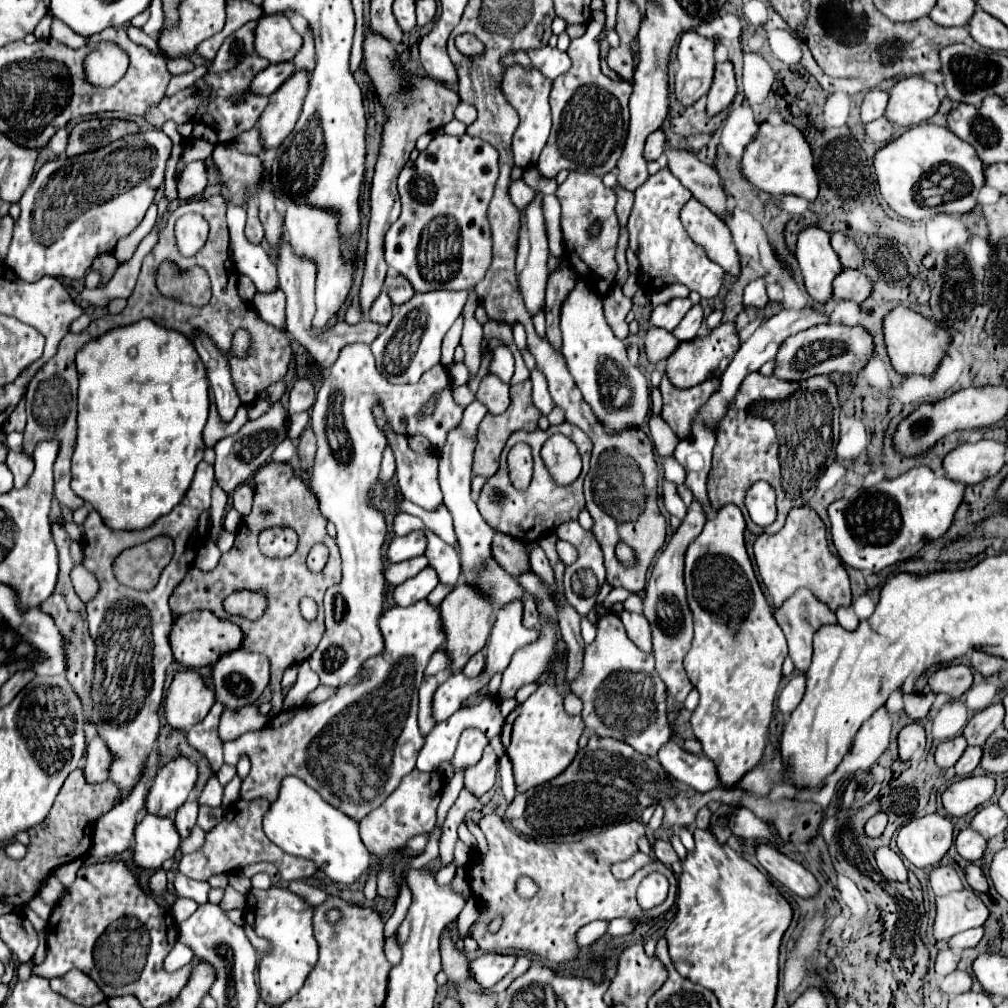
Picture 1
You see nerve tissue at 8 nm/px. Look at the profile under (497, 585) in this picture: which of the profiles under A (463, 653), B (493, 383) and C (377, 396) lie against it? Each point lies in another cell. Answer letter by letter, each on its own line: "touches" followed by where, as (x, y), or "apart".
A: touches (491, 599)
B: touches (482, 404)
C: touches (449, 430)

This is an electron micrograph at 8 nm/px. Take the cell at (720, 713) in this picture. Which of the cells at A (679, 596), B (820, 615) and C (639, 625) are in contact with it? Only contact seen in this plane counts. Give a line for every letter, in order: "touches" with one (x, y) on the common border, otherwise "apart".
A: touches (689, 606)
B: touches (781, 629)
C: apart

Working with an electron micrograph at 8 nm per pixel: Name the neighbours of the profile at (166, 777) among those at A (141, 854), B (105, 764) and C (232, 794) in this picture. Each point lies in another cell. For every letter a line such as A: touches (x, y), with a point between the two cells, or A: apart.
A: touches (159, 814)
B: apart
C: apart

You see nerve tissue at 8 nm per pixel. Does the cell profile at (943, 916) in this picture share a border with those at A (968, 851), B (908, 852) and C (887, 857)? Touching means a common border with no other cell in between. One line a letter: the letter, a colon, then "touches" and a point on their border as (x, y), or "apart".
A: apart
B: apart
C: apart

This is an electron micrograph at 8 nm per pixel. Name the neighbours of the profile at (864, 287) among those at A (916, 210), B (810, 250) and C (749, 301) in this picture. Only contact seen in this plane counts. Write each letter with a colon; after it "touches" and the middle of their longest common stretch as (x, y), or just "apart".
A: apart
B: touches (831, 283)
C: apart

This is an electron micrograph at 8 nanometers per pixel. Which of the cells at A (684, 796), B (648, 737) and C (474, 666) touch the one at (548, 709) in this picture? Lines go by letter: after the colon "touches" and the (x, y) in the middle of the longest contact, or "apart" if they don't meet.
A: touches (551, 778)
B: touches (583, 721)
C: apart

